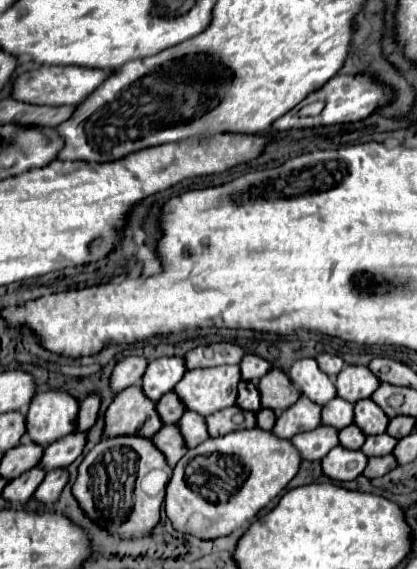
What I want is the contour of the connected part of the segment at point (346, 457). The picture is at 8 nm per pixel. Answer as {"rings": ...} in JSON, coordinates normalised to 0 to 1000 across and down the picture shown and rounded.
{"rings":[[[803,786],[789,793],[789,800],[770,810],[775,831],[803,845],[842,845],[856,835],[871,831],[880,817],[880,800],[856,789],[827,789],[827,786]]]}

